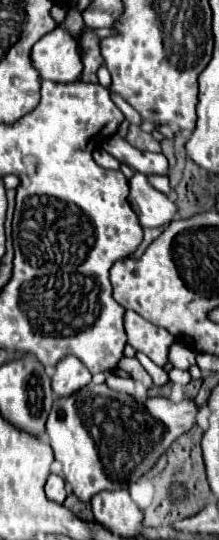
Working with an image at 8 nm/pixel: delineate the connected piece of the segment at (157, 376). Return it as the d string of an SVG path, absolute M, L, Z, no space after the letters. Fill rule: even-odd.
M136 354L136 358L138 358L138 362L146 368L146 372L152 376L152 380L154 380L154 384L156 386L164 386L164 384L168 384L170 380L168 380L168 372L164 370L164 368L160 368L160 366L156 366L146 354Z

